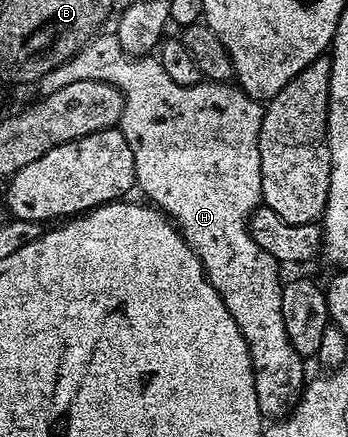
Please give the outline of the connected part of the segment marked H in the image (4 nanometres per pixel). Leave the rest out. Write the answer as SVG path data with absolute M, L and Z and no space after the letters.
M97 34L81 51L74 53L74 57L50 68L38 80L39 94L52 94L79 79L112 83L121 91L124 108L118 130L126 137L130 153L134 153L136 187L144 191L172 191L168 195L167 214L175 220L180 234L200 258L210 285L214 285L218 297L222 297L222 305L230 309L230 317L234 317L238 329L242 329L242 337L246 337L254 369L254 393L258 393L258 409L265 417L283 417L300 398L306 374L305 360L296 352L294 345L290 345L290 337L286 337L286 321L282 321L281 264L270 257L270 253L266 253L266 249L262 249L262 245L258 245L258 241L254 241L248 231L248 221L262 203L258 133L262 129L265 104L244 94L239 86L227 82L201 81L189 87L178 85L178 81L172 80L166 74L166 69L162 69L159 58L127 55L116 34L104 34Z

